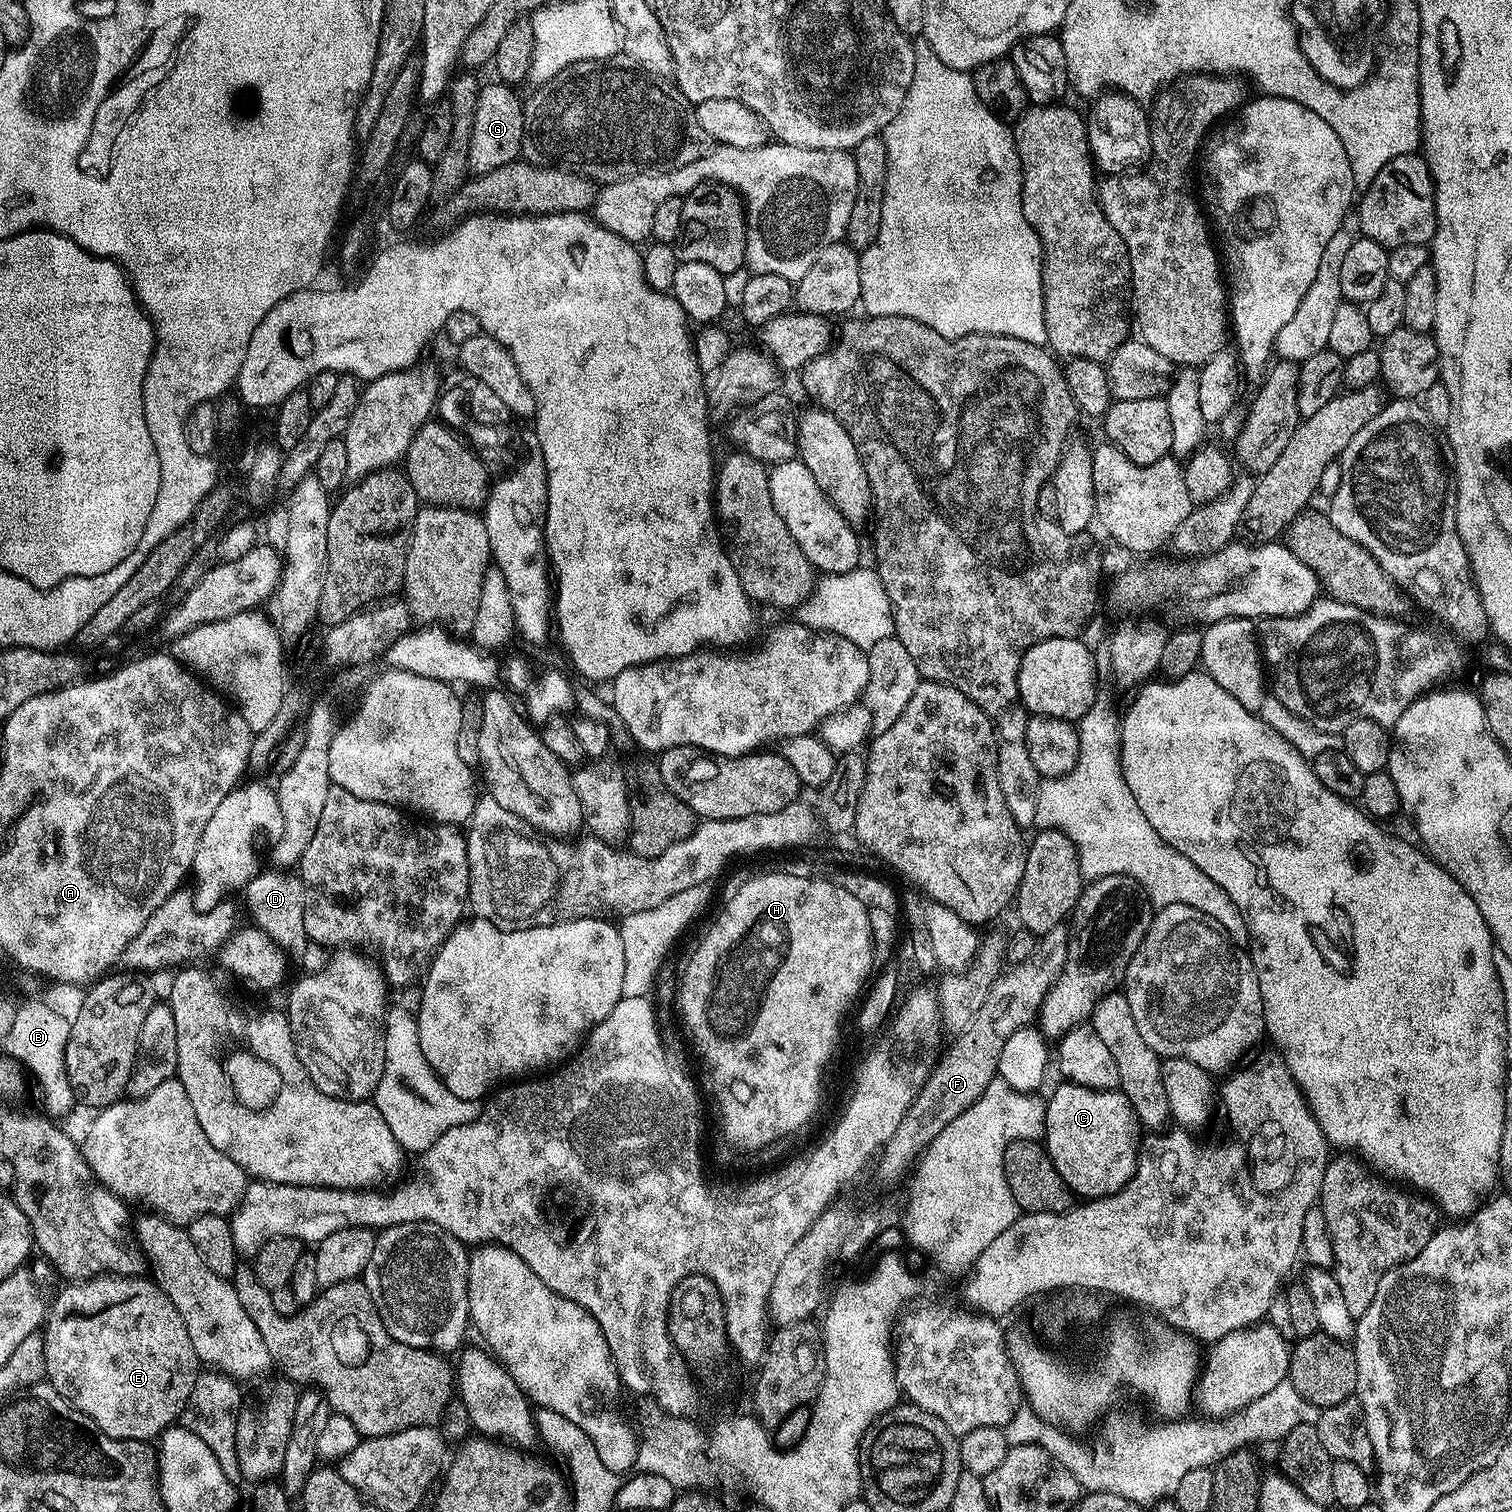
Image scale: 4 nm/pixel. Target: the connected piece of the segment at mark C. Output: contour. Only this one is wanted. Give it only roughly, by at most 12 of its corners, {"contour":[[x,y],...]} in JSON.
{"contour":[[1060,1082],[1042,1143],[1077,1197],[1130,1182],[1142,1125],[1119,1090]]}

